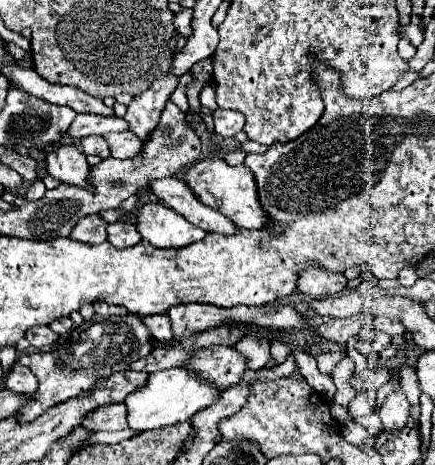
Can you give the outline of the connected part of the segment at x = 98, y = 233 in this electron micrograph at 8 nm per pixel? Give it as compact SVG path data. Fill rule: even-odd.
M88 215L88 217L82 217L82 219L74 225L70 237L72 237L74 241L92 243L92 245L104 243L104 241L106 241L106 231L104 231L104 227L106 227L106 225L104 225L104 221L102 221L98 215Z

